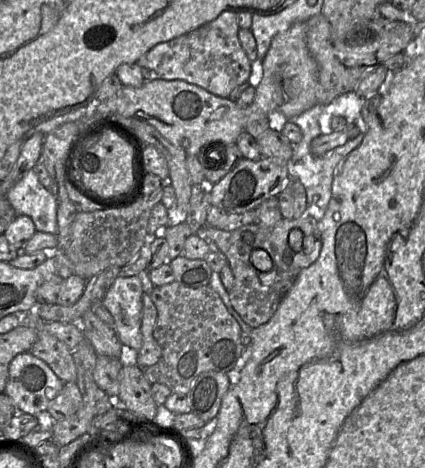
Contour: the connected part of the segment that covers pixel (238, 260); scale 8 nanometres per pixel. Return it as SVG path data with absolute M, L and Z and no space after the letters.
M306 214L297 219L283 218L274 226L263 227L255 223L235 230L222 230L205 225L196 235L213 241L230 266L234 284L229 292L232 307L253 329L267 323L300 272L319 257L322 241L319 222Z

